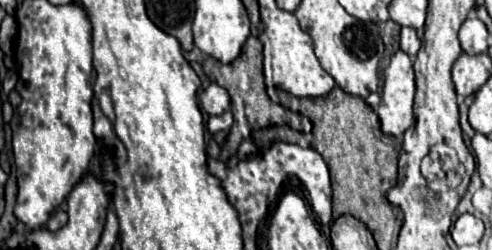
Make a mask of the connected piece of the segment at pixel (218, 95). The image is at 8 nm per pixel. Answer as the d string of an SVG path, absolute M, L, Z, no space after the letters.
M212 82L200 94L200 106L208 116L216 116L216 114L222 114L222 112L226 112L230 108L230 96L222 86Z

